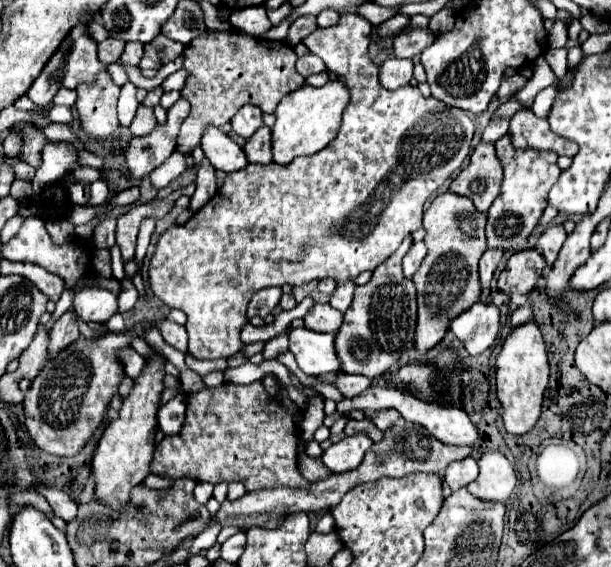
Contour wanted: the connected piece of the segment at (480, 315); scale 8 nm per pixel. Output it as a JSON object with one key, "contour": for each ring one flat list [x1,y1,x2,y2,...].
{"contour":[[475,302,469,310,451,320,449,330,463,342,469,354,481,354,493,346,499,334,499,308,493,304]]}

